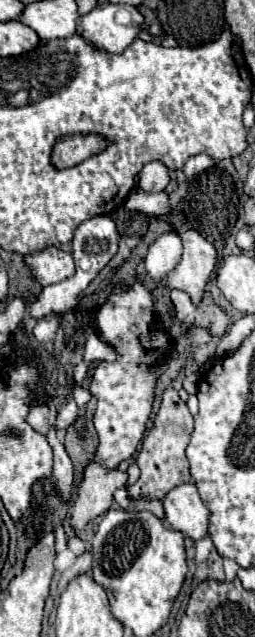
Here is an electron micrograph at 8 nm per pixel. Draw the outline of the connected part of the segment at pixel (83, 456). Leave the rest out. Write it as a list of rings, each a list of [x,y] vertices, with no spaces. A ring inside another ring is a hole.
[[[92,399],[84,410],[85,416],[88,417],[88,433],[90,433],[86,441],[80,441],[76,437],[74,425],[68,429],[65,436],[65,450],[74,463],[74,489],[80,487],[80,481],[82,481],[82,475],[84,475],[84,465],[90,465],[92,461],[96,461],[98,436],[94,425],[92,425],[94,409],[96,409],[96,399]]]

